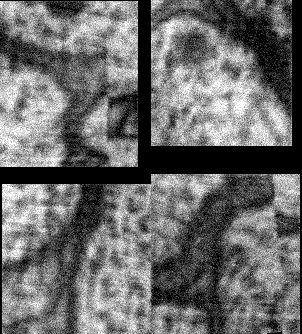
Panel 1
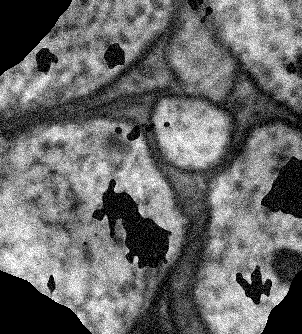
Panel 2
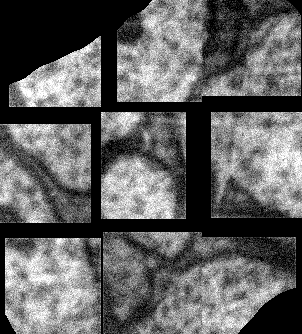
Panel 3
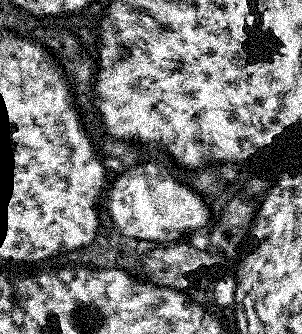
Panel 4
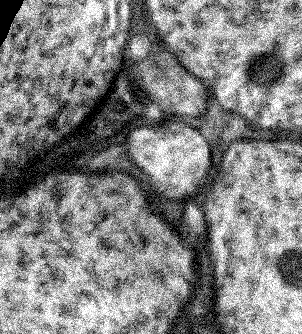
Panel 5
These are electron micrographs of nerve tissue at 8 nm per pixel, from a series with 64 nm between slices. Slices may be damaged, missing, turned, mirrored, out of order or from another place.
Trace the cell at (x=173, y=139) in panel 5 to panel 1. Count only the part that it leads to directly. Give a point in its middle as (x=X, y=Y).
(x=293, y=184)

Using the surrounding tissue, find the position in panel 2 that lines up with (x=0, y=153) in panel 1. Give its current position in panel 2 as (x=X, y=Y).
(x=264, y=216)

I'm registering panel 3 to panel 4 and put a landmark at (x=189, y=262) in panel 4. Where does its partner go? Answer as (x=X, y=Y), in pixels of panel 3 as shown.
(x=125, y=262)

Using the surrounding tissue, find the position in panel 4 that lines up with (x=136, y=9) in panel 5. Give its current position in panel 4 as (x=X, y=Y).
(x=232, y=328)

